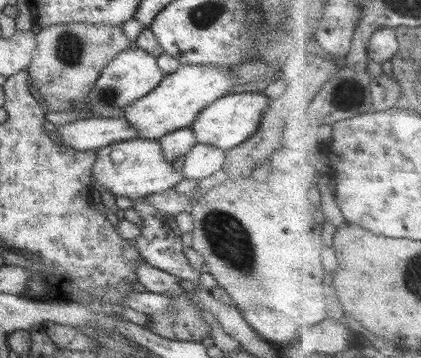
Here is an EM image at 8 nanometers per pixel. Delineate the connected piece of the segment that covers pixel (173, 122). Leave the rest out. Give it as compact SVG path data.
M180 65L173 73L166 75L153 91L147 92L147 95L122 109L123 118L138 132L138 139L143 140L158 141L170 132L189 128L205 107L231 93L237 79L232 68Z

